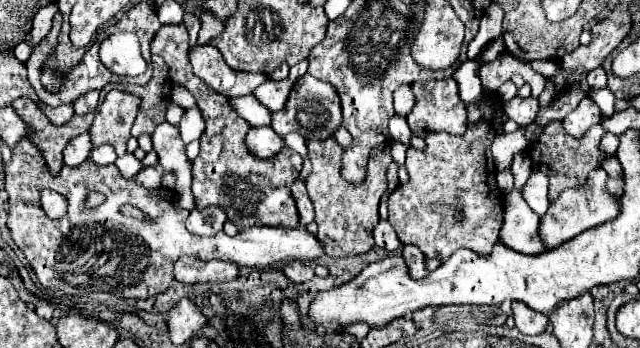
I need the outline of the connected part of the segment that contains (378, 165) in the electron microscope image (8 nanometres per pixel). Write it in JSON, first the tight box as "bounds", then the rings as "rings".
{"bounds":[306,137,392,257],"rings":[[[328,137],[326,141],[308,141],[308,157],[312,161],[312,173],[306,179],[306,189],[308,195],[314,203],[316,209],[316,223],[318,223],[318,239],[324,241],[326,245],[326,255],[328,257],[354,257],[354,255],[362,255],[368,253],[374,247],[374,237],[372,231],[378,223],[378,203],[380,197],[386,193],[388,183],[386,183],[386,167],[392,163],[392,155],[390,155],[390,145],[380,145],[374,147],[370,153],[370,161],[368,167],[370,171],[366,173],[364,181],[358,185],[346,185],[346,183],[336,183],[336,139]]]}

